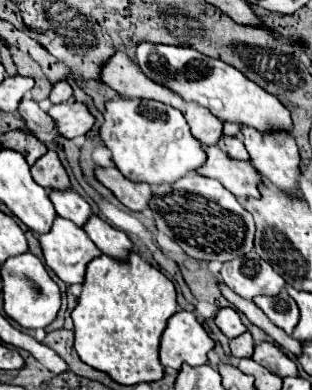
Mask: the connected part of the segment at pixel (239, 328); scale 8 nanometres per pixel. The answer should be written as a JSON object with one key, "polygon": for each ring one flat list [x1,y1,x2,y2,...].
{"polygon":[[231,307,219,309,219,313,217,313,217,317,215,317,215,325,217,325,217,327,223,331,223,335,229,337,229,339,235,339,235,337,239,337,239,335,243,335,243,333,247,331,247,327,241,323,237,311,231,309]]}

